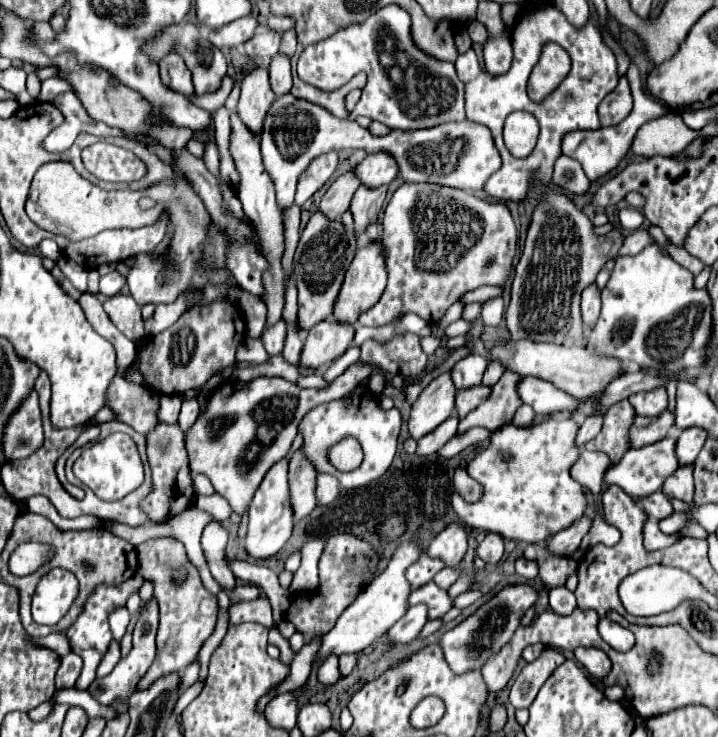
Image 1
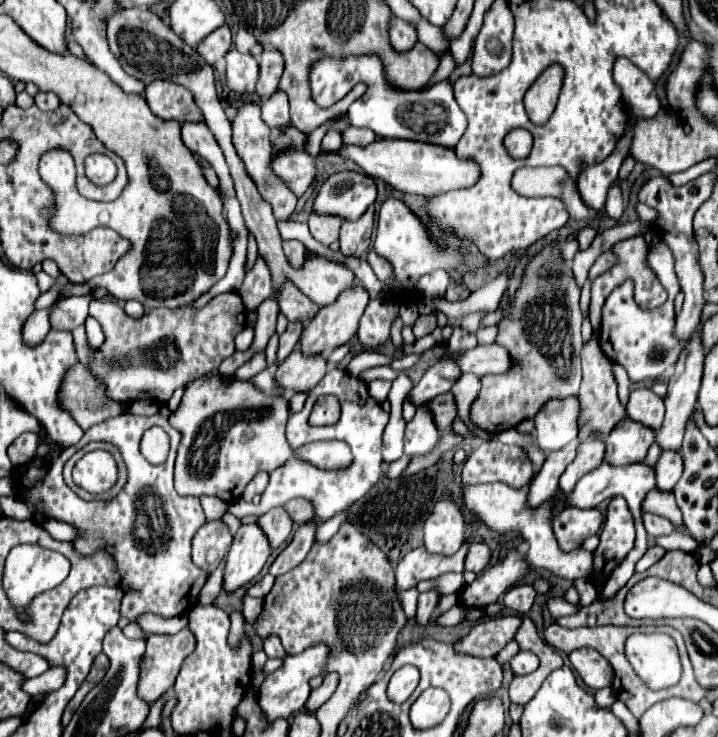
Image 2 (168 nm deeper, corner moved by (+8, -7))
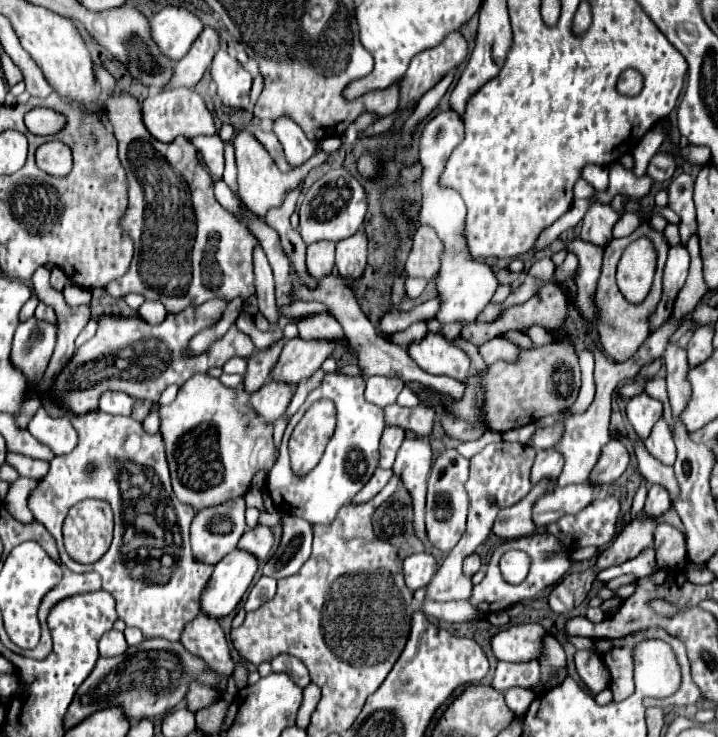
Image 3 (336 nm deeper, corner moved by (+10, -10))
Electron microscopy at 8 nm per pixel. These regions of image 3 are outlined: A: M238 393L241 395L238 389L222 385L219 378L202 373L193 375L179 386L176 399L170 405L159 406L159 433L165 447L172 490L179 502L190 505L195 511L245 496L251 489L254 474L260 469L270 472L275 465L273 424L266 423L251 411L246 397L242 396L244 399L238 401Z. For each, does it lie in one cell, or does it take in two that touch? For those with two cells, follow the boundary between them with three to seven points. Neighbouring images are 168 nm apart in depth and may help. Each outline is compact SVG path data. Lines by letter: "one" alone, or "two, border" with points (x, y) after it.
A: one

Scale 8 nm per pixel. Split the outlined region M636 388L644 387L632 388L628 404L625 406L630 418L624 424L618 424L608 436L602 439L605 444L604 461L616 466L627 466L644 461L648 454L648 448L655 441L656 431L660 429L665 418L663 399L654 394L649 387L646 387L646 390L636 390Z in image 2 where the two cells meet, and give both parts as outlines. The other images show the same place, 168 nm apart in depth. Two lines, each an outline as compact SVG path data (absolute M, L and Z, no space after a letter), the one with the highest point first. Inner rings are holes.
M644 387L632 388L627 402L628 404L625 406L627 415L629 415L630 419L634 420L636 423L640 423L640 425L644 425L644 427L658 431L665 418L665 404L663 404L663 399L660 399L658 395L654 394L649 387L646 387L646 390L636 390L636 388Z
M628 418L624 424L618 424L608 436L603 437L604 461L616 466L642 462L648 454L648 448L655 441L655 437L654 429L644 427Z

